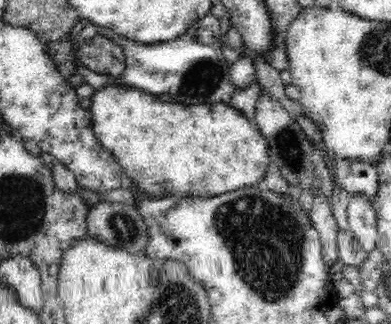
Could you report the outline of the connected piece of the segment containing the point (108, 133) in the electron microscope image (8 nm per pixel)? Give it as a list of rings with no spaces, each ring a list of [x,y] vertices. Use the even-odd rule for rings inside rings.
[[[104,86],[95,90],[89,108],[92,129],[98,143],[118,160],[131,186],[138,186],[148,197],[164,194],[198,195],[212,198],[246,186],[260,184],[270,166],[269,143],[248,117],[224,102],[183,106],[160,102],[154,95],[135,87]]]

